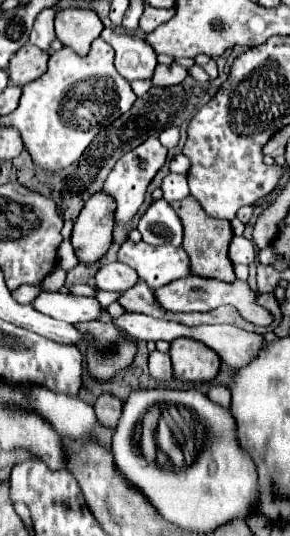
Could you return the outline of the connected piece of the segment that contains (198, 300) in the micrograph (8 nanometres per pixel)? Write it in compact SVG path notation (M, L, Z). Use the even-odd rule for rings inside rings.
M189 275L189 277L183 277L183 279L177 279L177 281L171 281L163 287L159 287L155 291L155 297L157 301L169 309L169 311L175 311L175 313L191 313L191 311L211 311L211 309L217 309L219 305L233 305L239 315L253 323L253 325L259 325L259 327L269 327L273 323L273 315L261 307L257 303L257 291L253 291L249 287L247 281L239 281L235 279L233 283L225 283L225 281L219 281L219 279L207 279L207 277L199 277L199 275Z

